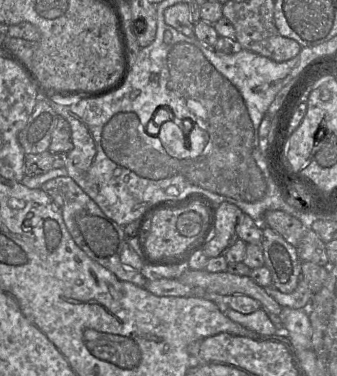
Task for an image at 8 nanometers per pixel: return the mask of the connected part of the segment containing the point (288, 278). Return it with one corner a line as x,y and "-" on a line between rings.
262,226
260,245
264,254
265,266
271,272
272,285
282,293
292,293
299,283
301,273
302,261
297,254
297,248
268,226

